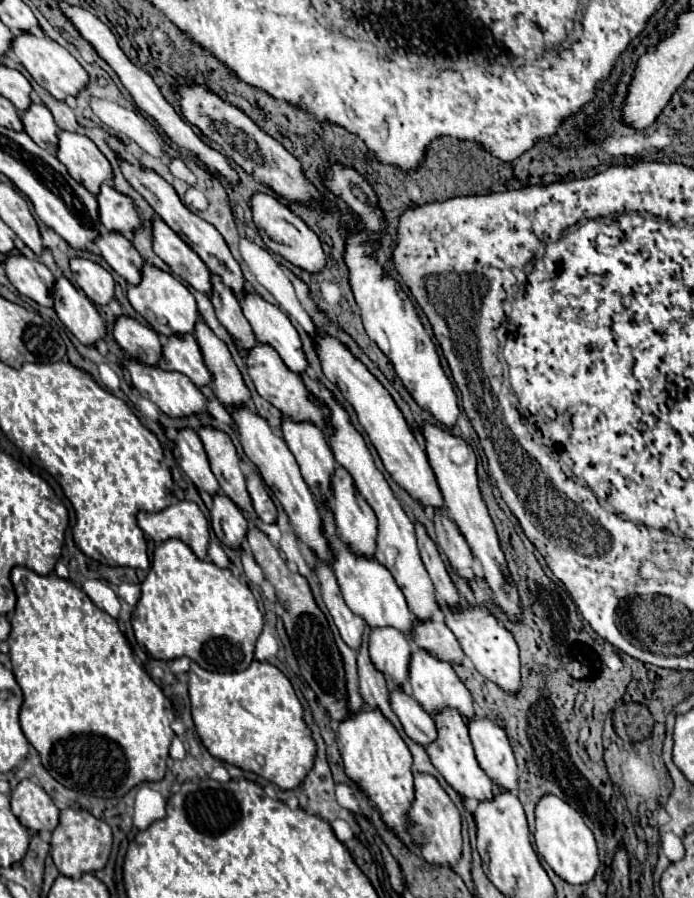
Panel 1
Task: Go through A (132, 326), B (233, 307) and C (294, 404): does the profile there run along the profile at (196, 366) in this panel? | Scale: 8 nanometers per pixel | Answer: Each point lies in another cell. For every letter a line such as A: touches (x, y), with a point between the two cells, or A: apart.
A: touches (160, 352)
B: apart
C: apart

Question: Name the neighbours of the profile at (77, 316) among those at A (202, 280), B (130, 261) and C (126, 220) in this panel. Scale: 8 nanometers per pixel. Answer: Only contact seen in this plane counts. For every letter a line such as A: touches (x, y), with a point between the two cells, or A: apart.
A: apart
B: apart
C: apart

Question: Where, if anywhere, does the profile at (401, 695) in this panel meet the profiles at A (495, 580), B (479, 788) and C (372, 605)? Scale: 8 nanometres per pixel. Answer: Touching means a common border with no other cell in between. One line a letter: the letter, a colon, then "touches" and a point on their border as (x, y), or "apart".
A: apart
B: touches (436, 731)
C: apart

